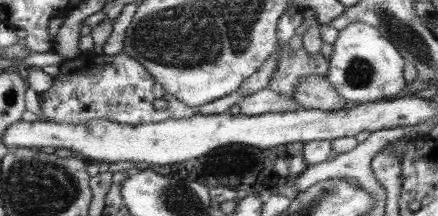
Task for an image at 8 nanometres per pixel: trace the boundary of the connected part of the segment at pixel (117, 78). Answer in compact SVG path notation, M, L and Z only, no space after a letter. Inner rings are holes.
M126 51L115 55L82 52L72 59L64 59L58 66L58 74L39 92L40 111L50 121L78 124L92 119L107 119L126 125L140 125L186 119L195 114L193 106L166 92L165 86ZM158 99L166 101L166 109L156 110L154 101Z

